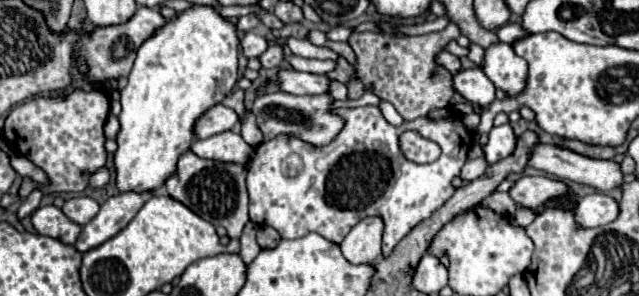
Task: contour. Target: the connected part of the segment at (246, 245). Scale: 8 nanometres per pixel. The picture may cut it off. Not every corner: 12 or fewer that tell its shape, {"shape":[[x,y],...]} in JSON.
{"shape":[[250,221],[240,237],[240,257],[250,263],[260,247]]}

